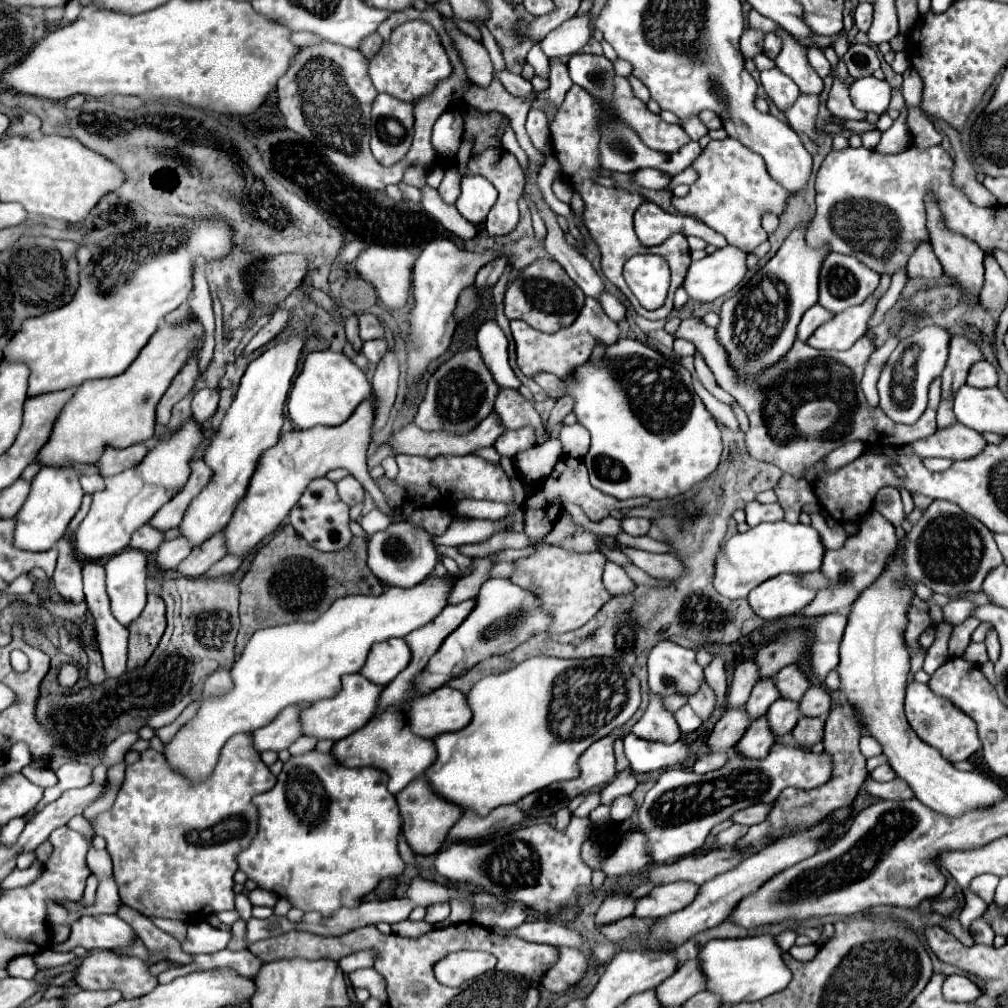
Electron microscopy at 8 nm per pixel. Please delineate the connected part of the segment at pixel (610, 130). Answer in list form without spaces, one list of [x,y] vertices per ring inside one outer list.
[[[605,122],[605,126],[601,128],[601,166],[613,172],[637,172],[641,168],[657,168],[661,172],[667,172],[669,176],[679,174],[683,168],[691,166],[695,162],[695,158],[701,154],[701,146],[697,142],[689,142],[685,144],[685,148],[681,148],[675,154],[665,154],[665,152],[657,152],[647,148],[639,136],[635,136],[635,132],[631,132],[631,128],[627,128],[625,124],[615,122]]]

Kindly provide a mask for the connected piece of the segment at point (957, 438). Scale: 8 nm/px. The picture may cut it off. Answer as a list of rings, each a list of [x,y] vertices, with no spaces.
[[[953,424],[951,428],[937,430],[927,440],[917,440],[913,444],[913,450],[919,458],[939,456],[949,460],[969,460],[975,458],[985,446],[987,440],[979,432],[963,424]]]

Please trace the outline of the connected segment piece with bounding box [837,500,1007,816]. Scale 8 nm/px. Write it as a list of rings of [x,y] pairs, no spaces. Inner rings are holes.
[[[935,500],[923,516],[913,524],[905,552],[891,554],[883,574],[861,592],[849,612],[849,624],[841,642],[839,692],[845,702],[859,714],[863,728],[881,744],[895,774],[909,784],[915,798],[945,816],[961,816],[973,808],[985,808],[1007,794],[979,772],[961,772],[943,760],[935,748],[915,736],[905,718],[903,700],[909,676],[909,652],[905,644],[907,612],[915,596],[915,584],[921,582],[937,594],[959,596],[981,590],[985,576],[1005,564],[993,532],[977,518],[963,512],[949,500]],[[963,584],[963,586],[955,586]],[[971,584],[971,586],[965,586]]]

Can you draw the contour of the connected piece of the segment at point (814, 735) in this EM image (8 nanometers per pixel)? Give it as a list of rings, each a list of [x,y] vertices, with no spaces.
[[[801,718],[791,734],[799,746],[813,746],[823,736],[823,724],[823,718]]]

